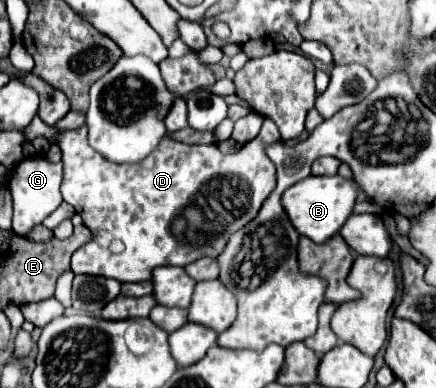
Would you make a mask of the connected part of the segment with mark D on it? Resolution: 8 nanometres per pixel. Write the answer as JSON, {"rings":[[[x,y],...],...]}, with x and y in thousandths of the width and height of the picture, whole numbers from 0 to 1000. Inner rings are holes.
{"rings":[[[89,299],[71,309],[71,320],[53,335],[53,351],[62,366],[99,351],[117,371],[131,371],[140,381],[140,418],[144,418],[144,474],[140,500],[144,515],[158,521],[172,546],[186,552],[190,577],[213,598],[213,619],[204,629],[190,629],[163,670],[163,696],[172,706],[213,706],[213,711],[241,711],[264,716],[273,727],[319,727],[319,722],[346,722],[346,701],[356,686],[429,686],[466,660],[498,665],[521,624],[525,608],[544,593],[553,593],[562,577],[571,577],[612,505],[631,485],[631,428],[608,402],[608,376],[617,366],[640,366],[640,340],[631,320],[606,304],[594,345],[567,366],[548,392],[539,397],[507,397],[493,371],[466,371],[466,376],[433,376],[401,361],[369,361],[360,381],[323,418],[314,423],[259,423],[241,412],[222,387],[204,381],[195,325],[177,335],[131,335],[126,325],[108,325],[94,314]],[[498,459],[539,459],[548,474],[557,474],[557,557],[539,557],[534,546],[516,541],[502,515],[489,515],[489,469]]]}

